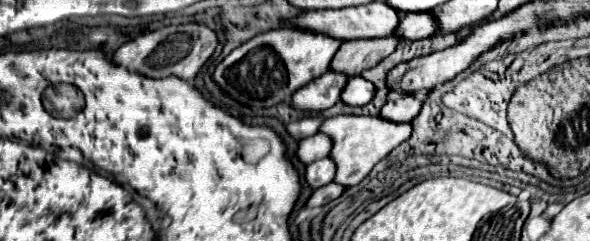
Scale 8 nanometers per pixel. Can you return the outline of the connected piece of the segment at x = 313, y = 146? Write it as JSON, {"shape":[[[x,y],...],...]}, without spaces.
{"shape":[[[316,133],[308,139],[302,139],[298,143],[298,149],[296,149],[296,157],[300,159],[300,163],[308,165],[312,161],[318,161],[318,159],[324,159],[332,149],[332,141],[322,135],[322,133]]]}

